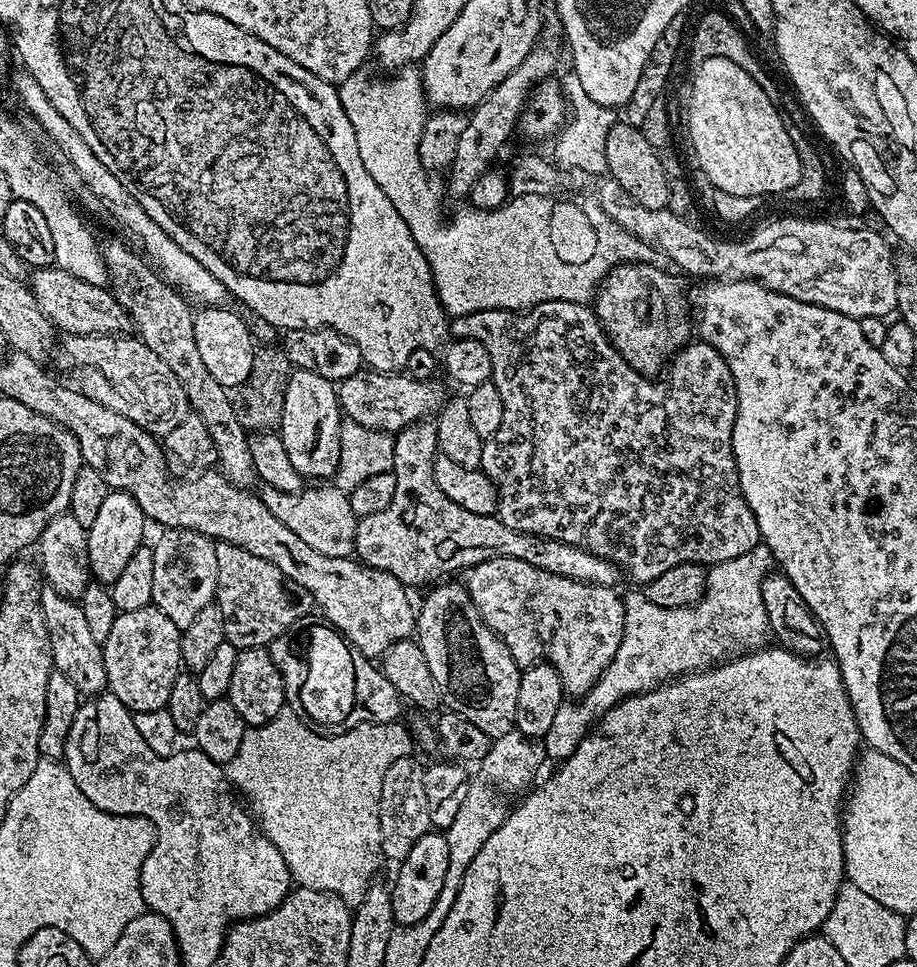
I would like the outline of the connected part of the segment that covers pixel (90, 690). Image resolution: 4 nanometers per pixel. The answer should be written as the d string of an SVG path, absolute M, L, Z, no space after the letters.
M49 587L41 591L40 601L42 602L42 614L46 618L46 630L50 634L53 669L66 674L66 678L70 678L70 682L78 686L81 697L91 698L100 695L108 687L104 649L101 644L94 642L81 605L77 601L68 600L55 593Z

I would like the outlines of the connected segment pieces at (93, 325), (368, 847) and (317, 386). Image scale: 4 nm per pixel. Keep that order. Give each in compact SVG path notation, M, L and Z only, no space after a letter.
M37 268L31 273L30 287L38 306L52 327L68 336L119 336L133 331L132 319L126 314L126 310L107 287L99 288L90 282L82 282L82 278L74 278L74 274L66 274L66 270L57 268Z
M282 714L262 726L248 728L245 731L244 741L242 746L238 748L238 754L226 766L228 782L246 801L251 815L258 821L260 831L264 833L266 838L270 838L270 842L274 842L274 846L278 846L282 858L286 858L286 866L290 870L293 881L299 887L334 894L338 898L342 898L342 902L353 910L359 906L362 898L366 898L366 890L377 879L376 871L379 870L380 864L382 865L380 827L378 826L378 802L382 794L382 778L386 778L386 770L390 770L390 766L394 766L394 762L398 762L398 758L406 758L413 755L414 752L411 731L405 725L403 728L402 725L403 723L400 722L394 724L359 724L357 728L351 728L350 731L337 736L319 736L304 725L301 717Z
M301 368L295 369L289 379L289 385L286 386L285 409L282 410L278 431L282 446L286 446L290 463L300 476L335 477L336 468L340 465L341 423L342 409L337 385L322 378L322 374L314 374Z

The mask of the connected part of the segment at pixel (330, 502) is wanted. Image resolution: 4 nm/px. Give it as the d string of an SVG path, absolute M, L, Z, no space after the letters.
M267 486L259 489L260 501L267 506L270 514L278 522L286 522L302 542L314 546L321 554L330 554L330 558L351 557L356 550L357 517L350 506L348 493L335 486L329 488L311 488L305 486L298 492L283 492Z

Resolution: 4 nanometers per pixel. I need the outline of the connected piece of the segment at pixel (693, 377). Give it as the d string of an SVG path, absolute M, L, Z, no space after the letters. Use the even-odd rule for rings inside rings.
M551 300L535 304L532 308L525 308L523 312L478 310L474 316L476 320L493 320L496 323L492 332L475 333L474 336L479 344L486 346L486 354L490 354L491 383L495 384L496 389L502 394L504 407L502 426L498 426L491 438L484 440L479 469L496 483L496 493L500 499L498 515L503 524L510 526L510 530L545 536L547 540L566 542L590 554L598 554L598 558L606 558L617 564L621 573L626 574L627 579L629 576L636 586L654 582L658 574L666 574L666 570L671 570L679 564L715 566L733 560L761 543L758 522L750 506L744 501L743 494L740 493L736 479L736 463L732 457L732 435L738 414L734 374L730 374L726 358L722 358L722 354L718 354L714 346L706 342L689 343L672 357L663 378L649 378L631 368L626 358L622 358L622 354L614 350L614 346L608 341L608 335L603 330L598 330L593 309L588 304ZM503 320L508 323L505 328L500 325Z

